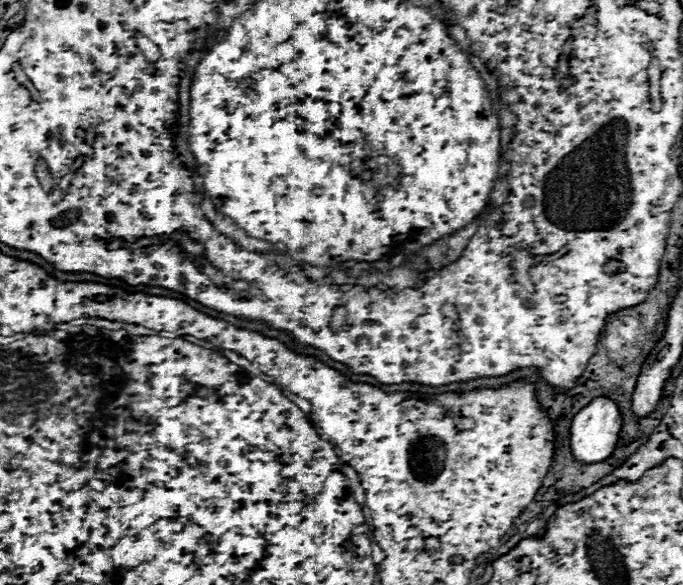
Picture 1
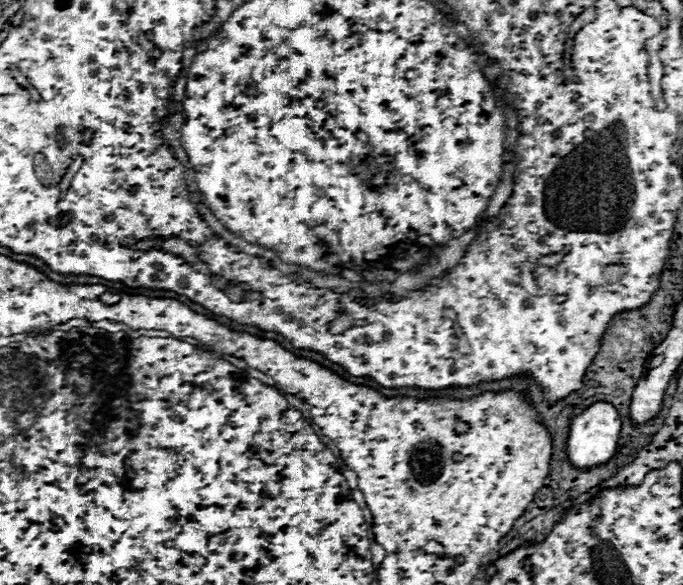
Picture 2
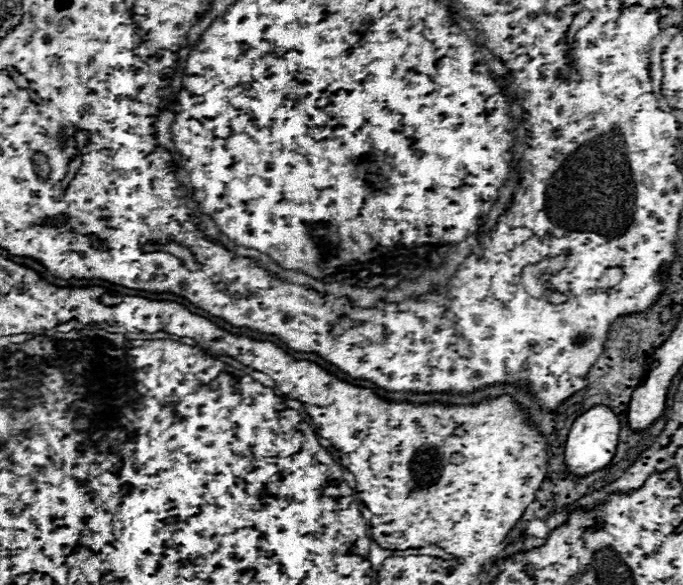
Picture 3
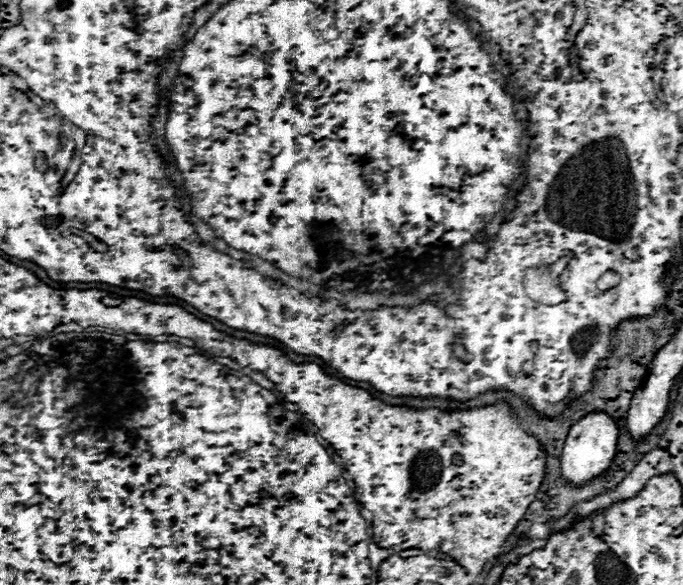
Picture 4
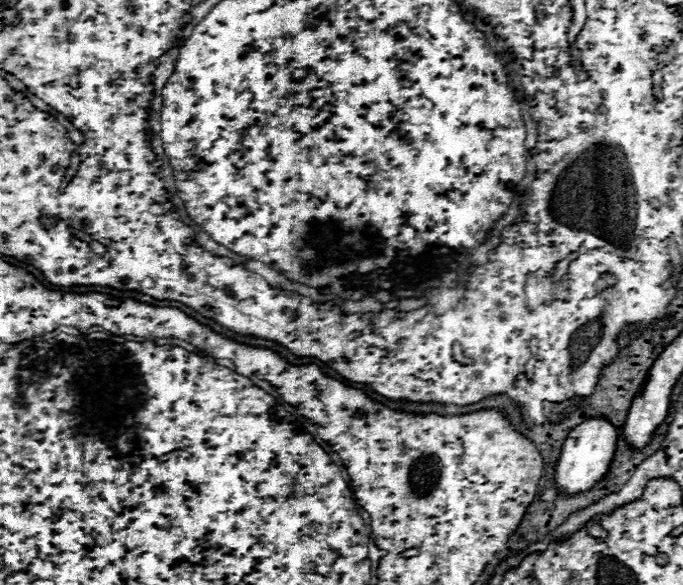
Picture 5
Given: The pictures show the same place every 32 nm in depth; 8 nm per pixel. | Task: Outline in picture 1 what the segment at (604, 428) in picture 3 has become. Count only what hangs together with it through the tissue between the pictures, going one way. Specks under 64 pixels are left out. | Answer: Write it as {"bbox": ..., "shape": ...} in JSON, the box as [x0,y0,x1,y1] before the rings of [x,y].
{"bbox":[570,398,622,464],"shape":[[[608,398],[592,400],[586,408],[582,408],[574,416],[572,426],[570,426],[570,452],[574,460],[582,464],[596,464],[610,458],[616,448],[620,428],[622,428],[622,416],[618,412],[618,406]]]}

